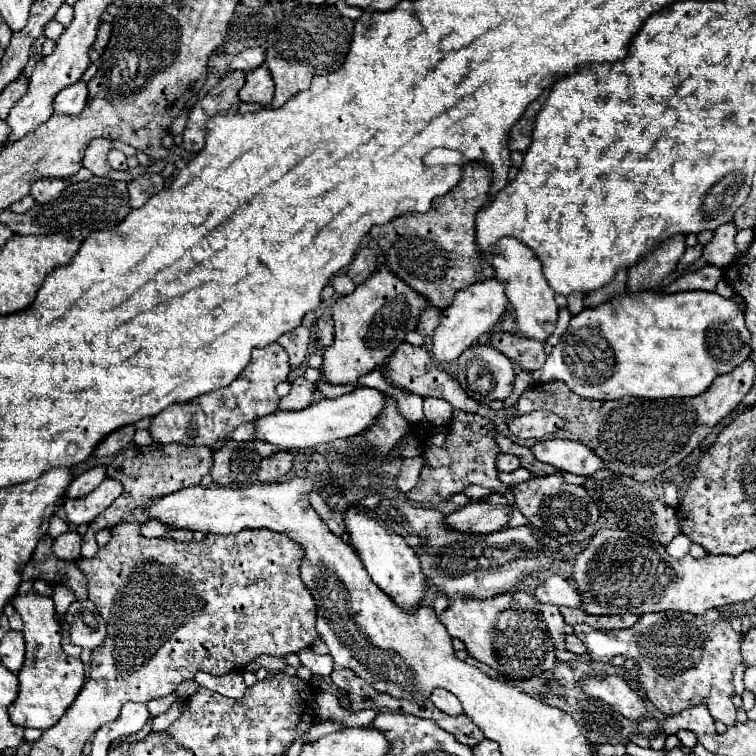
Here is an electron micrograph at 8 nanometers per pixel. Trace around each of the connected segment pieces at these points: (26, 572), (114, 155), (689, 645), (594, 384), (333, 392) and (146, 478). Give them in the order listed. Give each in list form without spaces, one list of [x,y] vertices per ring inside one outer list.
[[[47,535],[39,541],[31,561],[23,569],[23,581],[37,581],[39,579],[51,587],[65,585],[75,593],[75,597],[79,601],[87,599],[83,573],[75,567],[75,561],[57,559],[51,551],[51,543],[53,543],[53,539]]]
[[[115,149],[107,155],[107,163],[109,163],[113,169],[117,169],[117,171],[125,171],[125,169],[127,169],[127,163],[125,163],[125,153],[115,151]]]
[[[711,609],[703,615],[647,613],[647,615],[641,615],[633,627],[613,629],[613,631],[599,631],[599,629],[591,629],[589,625],[577,625],[575,635],[585,643],[587,653],[591,655],[593,661],[609,663],[609,659],[615,655],[633,659],[639,665],[639,681],[641,681],[645,697],[649,697],[651,703],[661,713],[677,715],[681,709],[687,709],[689,705],[705,705],[713,719],[725,723],[727,727],[733,727],[736,724],[737,708],[732,701],[735,694],[732,683],[735,667],[743,665],[743,655],[741,655],[743,633],[733,631],[731,623],[723,619],[719,609]]]
[[[685,291],[675,293],[675,295],[667,295],[667,293],[637,293],[637,295],[621,295],[615,297],[615,301],[611,303],[603,303],[595,309],[583,309],[579,315],[575,315],[565,331],[565,335],[561,337],[561,341],[553,347],[553,353],[547,357],[545,369],[539,371],[531,371],[535,381],[563,381],[573,393],[581,395],[581,397],[591,397],[591,399],[621,399],[625,395],[631,397],[641,397],[641,399],[669,399],[669,397],[695,397],[699,393],[705,393],[709,389],[709,385],[713,383],[713,379],[721,373],[733,371],[741,361],[745,361],[751,353],[751,333],[745,327],[745,317],[739,311],[739,307],[731,301],[721,297],[717,291]]]
[[[317,381],[317,387],[325,393],[325,397],[337,397],[337,395],[343,395],[351,389],[355,389],[355,385],[331,385],[331,383],[325,383],[325,381]]]
[[[153,443],[153,445],[147,445],[147,447],[129,445],[127,449],[119,451],[115,455],[115,459],[111,461],[111,465],[107,467],[107,475],[111,479],[123,483],[123,493],[121,493],[121,497],[117,497],[113,501],[113,505],[109,509],[105,509],[93,523],[89,523],[89,529],[83,537],[81,555],[93,557],[99,549],[99,545],[95,543],[95,533],[101,531],[101,529],[115,527],[135,507],[145,507],[153,499],[161,499],[161,497],[171,495],[179,489],[199,485],[201,477],[207,475],[209,467],[211,467],[209,465],[209,459],[211,459],[209,451],[211,449],[195,449],[195,447],[187,447],[187,445],[159,445],[159,443]]]

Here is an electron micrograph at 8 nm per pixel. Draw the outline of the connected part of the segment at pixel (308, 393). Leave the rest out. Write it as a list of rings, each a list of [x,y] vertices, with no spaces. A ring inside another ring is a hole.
[[[295,377],[291,381],[291,391],[279,401],[279,409],[293,411],[293,409],[305,409],[313,403],[313,383],[309,383],[305,377]]]

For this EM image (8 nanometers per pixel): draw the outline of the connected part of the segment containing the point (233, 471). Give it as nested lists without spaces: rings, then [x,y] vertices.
[[[227,441],[227,445],[213,451],[213,477],[219,485],[225,487],[249,487],[257,483],[259,461],[261,455],[255,451],[251,441]]]

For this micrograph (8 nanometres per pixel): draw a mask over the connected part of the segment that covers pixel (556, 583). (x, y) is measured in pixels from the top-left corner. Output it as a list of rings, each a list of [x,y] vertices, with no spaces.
[[[551,575],[545,581],[541,581],[533,595],[543,605],[579,607],[579,593],[577,593],[575,585],[567,579],[563,579],[561,575]]]

